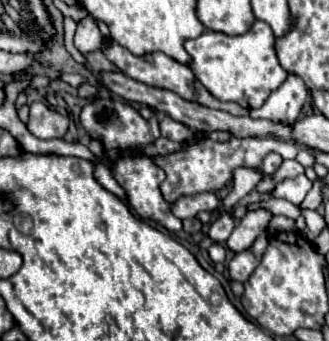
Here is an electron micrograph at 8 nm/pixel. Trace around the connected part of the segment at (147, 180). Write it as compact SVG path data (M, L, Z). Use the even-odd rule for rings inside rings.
M120 157L112 165L112 175L120 183L120 187L126 191L128 205L134 209L134 213L138 217L154 221L168 231L180 231L182 229L182 221L178 217L174 217L170 205L166 203L166 199L162 197L162 191L160 191L160 183L166 179L166 173L157 167L150 157Z

